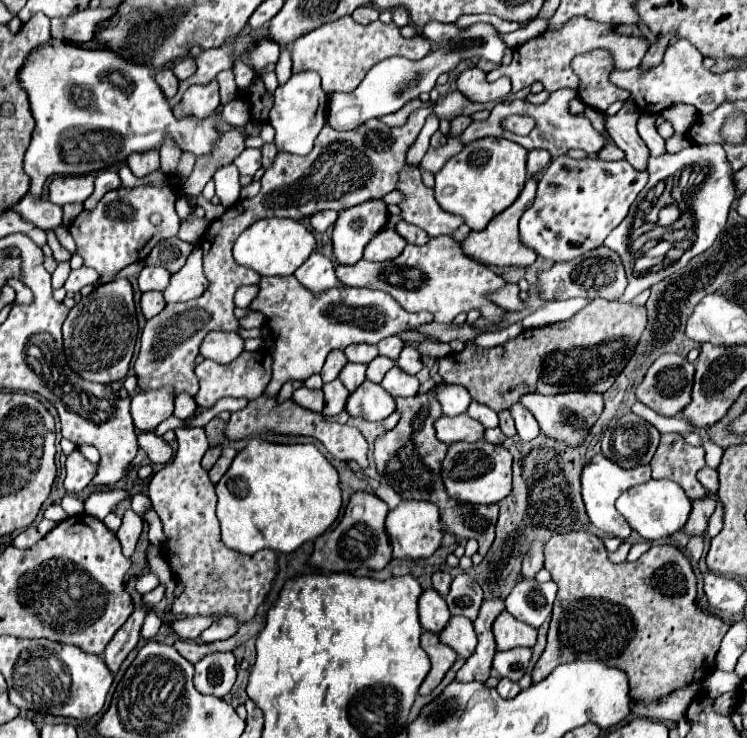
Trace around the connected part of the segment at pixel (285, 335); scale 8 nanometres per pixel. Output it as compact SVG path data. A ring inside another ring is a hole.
M264 276L260 292L250 304L266 316L276 342L274 374L266 386L266 396L276 396L286 380L306 380L322 370L330 350L344 350L350 344L378 344L382 338L432 322L430 312L410 314L390 294L370 288L332 288L320 296L312 296L294 276Z

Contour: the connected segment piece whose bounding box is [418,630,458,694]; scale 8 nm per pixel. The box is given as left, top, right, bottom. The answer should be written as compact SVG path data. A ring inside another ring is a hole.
M426 630L422 632L420 642L422 642L424 652L426 652L428 658L430 658L432 668L430 668L428 676L424 678L422 686L418 688L418 694L428 694L432 688L436 688L436 686L440 684L440 680L444 678L444 674L448 672L448 668L454 664L454 660L456 660L458 654L456 654L450 646L442 644L436 634L426 632Z

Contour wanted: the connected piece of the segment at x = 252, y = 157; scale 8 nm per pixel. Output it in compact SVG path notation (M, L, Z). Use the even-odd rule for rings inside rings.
M246 148L236 160L234 160L234 164L236 164L236 168L238 168L238 172L240 174L248 174L248 176L252 176L258 168L260 168L260 148Z

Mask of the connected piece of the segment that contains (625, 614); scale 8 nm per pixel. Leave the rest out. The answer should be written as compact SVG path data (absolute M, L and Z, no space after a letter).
M566 532L552 536L544 546L544 554L544 568L558 584L558 594L554 600L548 644L532 672L534 684L564 662L598 660L628 674L634 702L652 704L684 686L702 682L714 672L712 660L730 626L722 618L706 614L696 606L696 576L682 550L672 544L660 544L652 546L636 562L614 564L606 556L608 552L602 538L590 532Z

